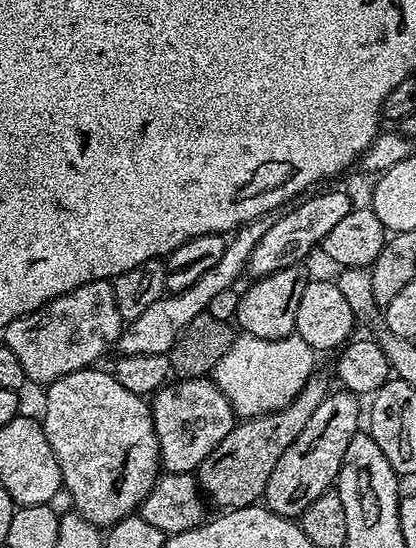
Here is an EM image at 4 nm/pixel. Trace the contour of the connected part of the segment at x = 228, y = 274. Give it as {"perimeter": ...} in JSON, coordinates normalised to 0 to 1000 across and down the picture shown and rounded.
{"perimeter":[[[632,392],[625,400],[582,411],[565,422],[563,432],[546,438],[534,469],[524,474],[524,484],[514,484],[514,491],[495,491],[495,498],[486,498],[486,505],[476,505],[476,513],[466,513],[466,520],[457,520],[457,527],[397,536],[392,546],[370,549],[370,557],[361,557],[361,564],[351,564],[351,571],[315,584],[303,600],[291,602],[284,620],[286,646],[380,644],[401,648],[423,617],[438,608],[438,600],[447,600],[447,593],[457,593],[457,586],[466,586],[466,578],[498,569],[505,547],[522,535],[534,535],[534,527],[546,524],[565,526],[570,522],[567,507],[577,500],[582,504],[589,500],[601,462],[611,462],[611,447],[620,447],[620,440],[630,440],[632,427],[639,425],[639,418],[649,418],[654,405],[659,405],[654,392]]]}

